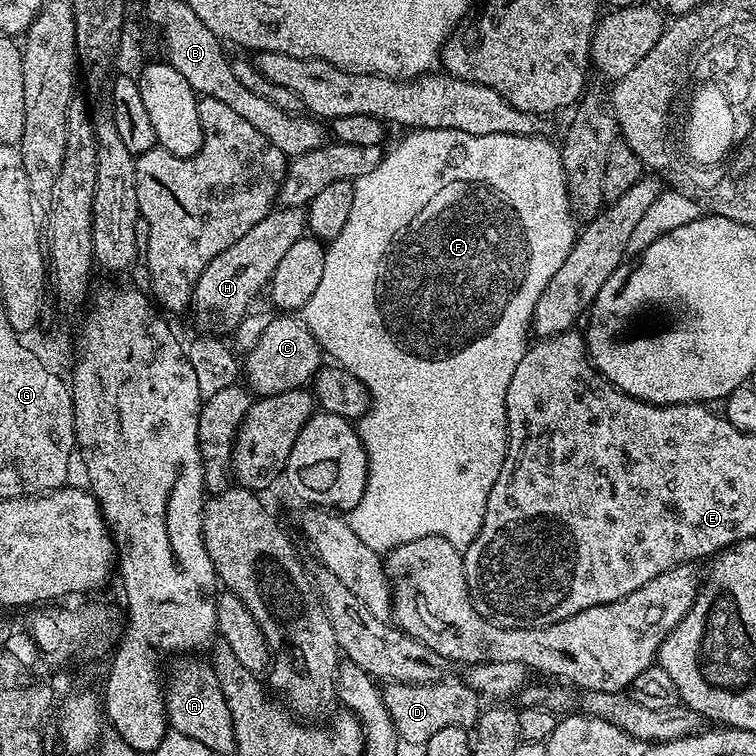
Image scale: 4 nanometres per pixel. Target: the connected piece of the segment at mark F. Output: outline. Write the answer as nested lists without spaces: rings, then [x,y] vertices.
[[[418,128],[404,135],[408,136],[402,137],[389,152],[387,149],[381,155],[380,165],[374,170],[370,170],[370,174],[361,176],[359,180],[355,181],[354,206],[350,206],[350,218],[346,218],[346,226],[342,226],[342,234],[338,234],[338,238],[332,240],[327,245],[326,267],[322,269],[322,282],[318,282],[318,287],[314,290],[310,302],[306,302],[306,306],[302,309],[304,325],[308,327],[310,334],[314,334],[314,338],[319,342],[321,349],[327,355],[329,352],[336,359],[333,361],[339,367],[350,370],[350,374],[354,374],[354,378],[362,381],[368,387],[368,393],[372,395],[371,408],[369,408],[365,416],[360,417],[358,423],[355,425],[356,433],[360,436],[360,441],[366,450],[366,458],[368,459],[366,490],[358,502],[358,506],[354,506],[347,513],[346,519],[350,530],[354,530],[354,534],[358,534],[358,538],[362,538],[362,542],[366,542],[366,546],[370,546],[370,550],[381,554],[391,552],[399,544],[414,542],[414,538],[426,538],[427,536],[441,536],[442,538],[446,538],[446,542],[450,542],[455,548],[463,550],[470,546],[470,542],[474,542],[478,530],[482,530],[482,518],[486,510],[486,498],[490,498],[490,490],[502,470],[504,459],[508,453],[506,390],[510,386],[510,378],[514,378],[514,366],[518,366],[518,362],[522,362],[522,358],[530,347],[528,336],[530,337],[534,306],[538,306],[538,300],[542,298],[542,292],[546,290],[546,284],[550,282],[550,278],[554,278],[554,274],[558,274],[558,266],[562,266],[562,262],[566,262],[566,254],[570,254],[572,243],[575,242],[578,235],[578,224],[572,215],[572,207],[568,201],[568,179],[562,166],[560,149],[555,143],[552,145],[550,141],[542,140],[544,138],[538,134],[534,136],[515,136],[514,134],[475,136],[474,134],[464,134],[462,130],[454,130],[453,128],[434,128],[431,129],[431,132],[426,128]]]

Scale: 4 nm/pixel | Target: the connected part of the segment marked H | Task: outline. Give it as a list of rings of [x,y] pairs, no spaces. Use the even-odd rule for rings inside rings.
[[[277,207],[268,213],[258,226],[246,230],[234,246],[222,250],[218,258],[214,258],[202,270],[196,288],[192,291],[191,311],[196,311],[196,320],[203,331],[208,334],[224,334],[232,332],[244,320],[248,307],[256,300],[259,292],[263,293],[272,282],[274,270],[278,270],[278,262],[306,234],[308,214],[303,207]]]

